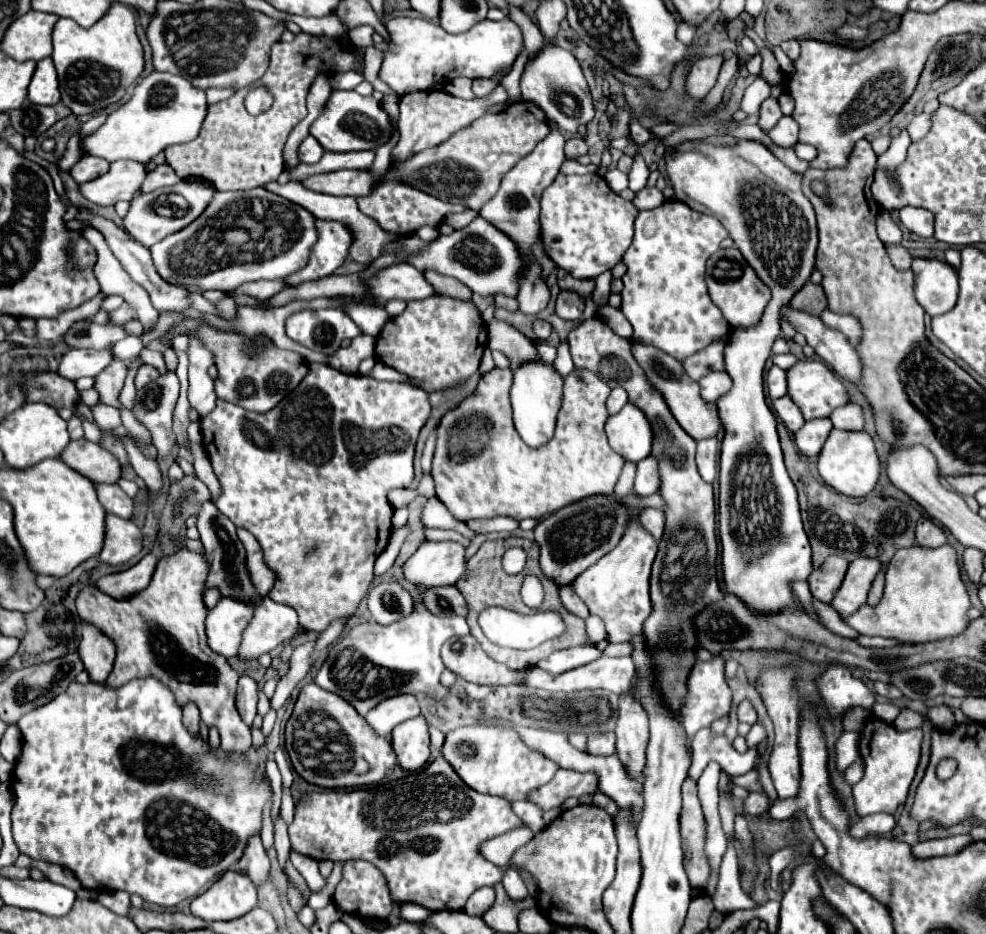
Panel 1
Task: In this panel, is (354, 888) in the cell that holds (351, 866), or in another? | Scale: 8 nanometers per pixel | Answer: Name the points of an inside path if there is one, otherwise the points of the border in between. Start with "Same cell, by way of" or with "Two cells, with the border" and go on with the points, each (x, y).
Same cell, by way of (351, 877)

